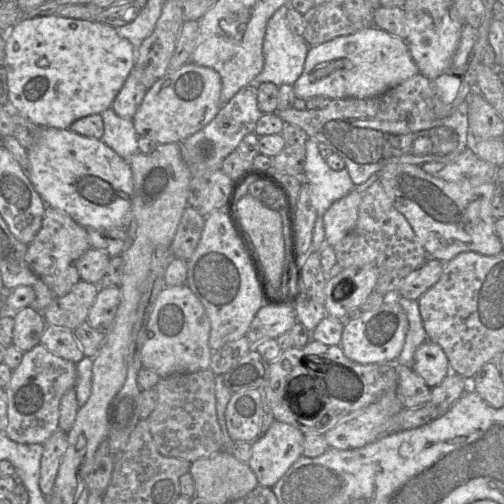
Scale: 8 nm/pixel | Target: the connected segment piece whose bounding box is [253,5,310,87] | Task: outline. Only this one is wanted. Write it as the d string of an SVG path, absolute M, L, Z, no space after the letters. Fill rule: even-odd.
M290 5L277 9L269 19L263 40L264 67L255 85L271 82L277 87L293 85L302 74L310 46L291 32L287 22Z

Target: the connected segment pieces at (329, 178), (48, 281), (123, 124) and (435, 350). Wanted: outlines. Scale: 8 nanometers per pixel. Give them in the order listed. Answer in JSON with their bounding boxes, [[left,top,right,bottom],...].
[[302,137,378,251],[25,205,91,297],[101,108,138,160],[411,339,451,389]]

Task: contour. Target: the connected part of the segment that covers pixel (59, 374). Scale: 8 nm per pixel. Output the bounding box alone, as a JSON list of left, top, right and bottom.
[5,343,76,444]

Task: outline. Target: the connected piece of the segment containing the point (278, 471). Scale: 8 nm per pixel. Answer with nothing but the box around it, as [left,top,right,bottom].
[248,421,305,488]

